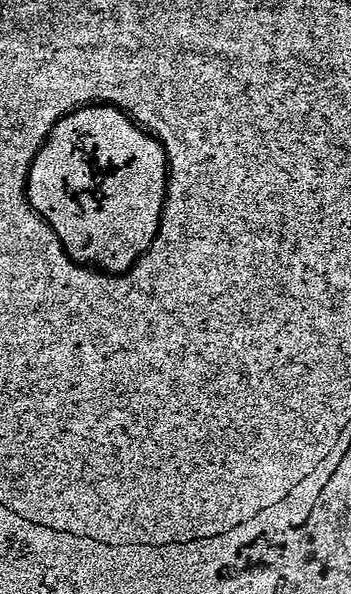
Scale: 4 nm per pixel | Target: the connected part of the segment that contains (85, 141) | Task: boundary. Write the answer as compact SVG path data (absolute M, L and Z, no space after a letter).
M88 105L86 109L77 109L73 113L68 113L55 124L51 134L47 136L47 142L41 147L41 151L29 171L27 198L31 207L47 220L51 232L57 235L57 239L61 239L61 243L72 261L78 261L84 267L94 267L108 275L127 273L151 250L151 244L159 234L159 224L163 218L163 204L167 202L167 178L169 176L167 158L168 155L164 151L162 143L146 129L136 125L122 109L117 109L114 105Z

